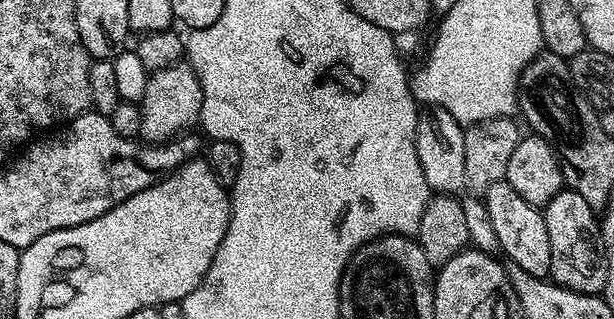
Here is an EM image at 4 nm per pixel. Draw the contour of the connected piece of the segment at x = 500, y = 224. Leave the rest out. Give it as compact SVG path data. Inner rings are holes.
M505 179L496 181L496 185L488 185L484 202L501 254L509 262L520 265L524 273L532 273L532 277L537 279L546 279L552 265L552 241L548 241L548 225L544 225L542 211L524 201L524 197L520 197L520 193L516 193L516 189L512 189Z

